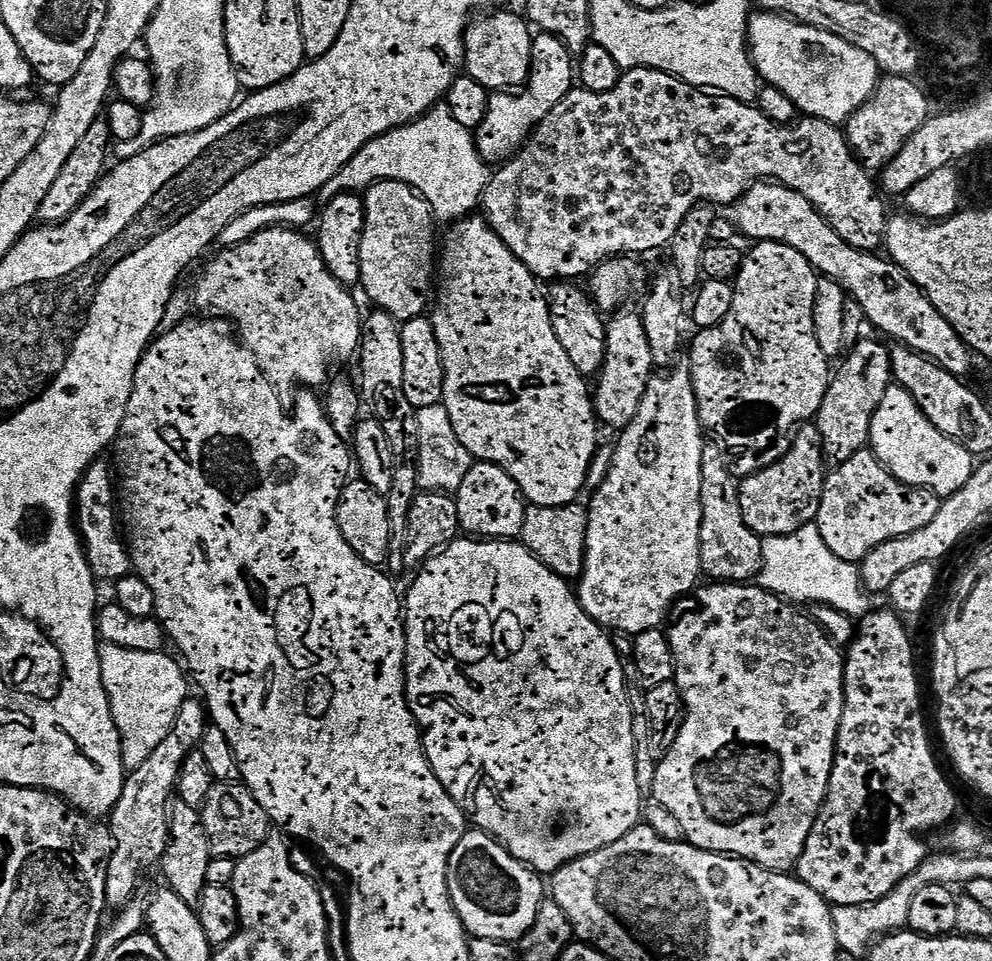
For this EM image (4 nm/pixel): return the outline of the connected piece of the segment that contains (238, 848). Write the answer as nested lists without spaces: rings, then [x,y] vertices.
[[[213,783],[203,808],[199,809],[200,827],[213,857],[228,856],[231,860],[250,854],[264,843],[270,835],[270,821],[254,794],[243,783]]]

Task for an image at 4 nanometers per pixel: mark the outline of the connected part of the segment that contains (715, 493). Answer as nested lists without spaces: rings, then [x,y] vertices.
[[[716,442],[705,443],[702,454],[702,530],[700,531],[700,570],[709,581],[725,584],[747,584],[755,581],[762,570],[763,539],[746,526],[742,518],[740,505],[740,486],[737,477],[732,477],[728,464],[724,461],[725,453]]]

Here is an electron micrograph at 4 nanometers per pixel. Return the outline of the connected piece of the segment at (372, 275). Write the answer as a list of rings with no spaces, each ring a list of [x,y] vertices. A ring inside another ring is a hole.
[[[378,180],[368,187],[363,197],[366,222],[362,244],[359,246],[361,289],[364,288],[377,309],[391,314],[397,323],[410,321],[427,311],[432,298],[438,254],[438,224],[433,210],[419,192],[415,192],[409,184],[397,180]]]

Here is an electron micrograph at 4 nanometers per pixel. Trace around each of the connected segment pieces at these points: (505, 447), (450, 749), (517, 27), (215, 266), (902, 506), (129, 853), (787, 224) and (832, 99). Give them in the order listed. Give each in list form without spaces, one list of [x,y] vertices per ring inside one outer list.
[[[473,214],[455,221],[449,228],[452,229],[448,237],[442,240],[438,287],[430,319],[444,367],[442,403],[450,414],[450,422],[454,422],[454,434],[458,434],[458,442],[477,461],[502,466],[518,482],[529,505],[575,504],[581,499],[580,491],[585,491],[590,462],[598,447],[598,421],[589,381],[574,370],[574,362],[570,362],[562,342],[558,342],[558,334],[554,334],[541,281],[526,270],[521,260],[514,258],[487,220]]]
[[[457,538],[453,540],[447,548],[440,549],[431,560],[427,560],[415,573],[415,576],[416,581],[408,588],[408,596],[406,592],[402,600],[404,637],[408,640],[408,655],[404,661],[404,692],[408,695],[408,705],[412,711],[412,716],[416,719],[418,727],[420,727],[426,758],[430,762],[438,782],[442,782],[442,786],[450,794],[450,798],[454,798],[454,802],[463,810],[465,817],[471,823],[473,820],[476,823],[473,825],[479,831],[485,832],[486,835],[496,839],[511,856],[518,858],[529,868],[541,874],[557,872],[559,868],[566,867],[570,862],[574,862],[586,854],[594,854],[598,850],[618,842],[618,838],[622,838],[631,828],[637,827],[642,820],[642,803],[640,804],[642,793],[638,790],[638,774],[636,773],[636,737],[638,729],[632,725],[632,708],[628,705],[628,688],[624,685],[624,664],[620,661],[615,646],[612,645],[613,637],[600,625],[595,624],[590,618],[590,614],[586,614],[586,610],[582,610],[573,585],[569,581],[563,580],[558,574],[554,574],[546,566],[542,566],[542,562],[538,562],[538,558],[534,558],[534,554],[530,554],[530,550],[525,548],[523,543],[516,540],[485,540],[483,538]]]
[[[508,11],[481,15],[473,19],[464,32],[463,71],[474,78],[474,82],[482,82],[492,94],[523,89],[532,72],[533,29],[523,15],[515,16]]]
[[[267,228],[258,234],[254,234],[254,238],[250,238],[246,242],[242,242],[233,248],[225,248],[217,251],[217,256],[209,262],[204,268],[204,273],[196,280],[196,304],[201,308],[201,313],[207,314],[212,318],[219,318],[225,322],[230,322],[234,329],[235,335],[238,337],[241,345],[247,351],[251,352],[256,357],[257,361],[265,362],[264,360],[281,360],[298,379],[301,380],[301,385],[316,386],[312,384],[327,385],[330,379],[331,370],[335,364],[344,364],[348,359],[355,357],[360,351],[360,322],[362,319],[362,311],[356,305],[356,300],[351,296],[349,289],[342,283],[338,282],[338,278],[334,278],[330,274],[330,270],[322,262],[322,254],[319,248],[316,247],[315,239],[304,237],[303,231],[295,228]]]
[[[866,447],[858,450],[854,458],[835,465],[825,475],[822,502],[818,506],[814,523],[822,534],[822,542],[826,542],[826,546],[830,546],[830,550],[834,550],[838,558],[863,562],[882,542],[890,542],[894,538],[914,534],[914,530],[922,530],[922,526],[929,524],[934,514],[940,512],[941,503],[941,497],[935,496],[930,490],[911,488],[898,482],[898,478],[894,478],[894,474],[890,474],[890,470],[882,466],[880,459],[872,453],[871,447]]]
[[[189,698],[182,702],[182,706],[178,710],[178,718],[174,722],[170,734],[166,734],[166,738],[162,738],[158,750],[154,750],[154,754],[150,754],[150,758],[146,758],[146,762],[142,762],[142,766],[133,768],[127,773],[122,794],[116,805],[112,807],[110,813],[112,850],[108,855],[106,865],[106,894],[104,895],[109,909],[119,910],[127,907],[133,899],[132,894],[140,884],[140,875],[143,874],[144,867],[151,860],[152,863],[159,861],[164,854],[165,846],[168,844],[168,805],[174,799],[178,774],[182,770],[182,762],[186,762],[189,754],[199,749],[204,732],[210,727],[207,707],[199,699],[196,700]]]
[[[757,182],[744,192],[734,205],[734,223],[739,235],[749,236],[749,241],[769,240],[786,246],[794,246],[806,262],[816,269],[821,277],[837,280],[851,299],[858,302],[864,311],[864,319],[880,332],[889,336],[889,341],[897,345],[913,348],[927,360],[932,360],[939,368],[945,368],[950,374],[967,377],[972,368],[973,353],[964,339],[956,333],[954,326],[938,314],[927,294],[891,259],[874,252],[860,252],[850,242],[838,238],[838,234],[794,190],[775,182]]]
[[[760,10],[749,19],[748,51],[761,81],[767,87],[782,90],[794,102],[797,113],[837,126],[849,120],[874,95],[882,79],[874,58],[858,50],[858,46],[850,46],[850,42],[826,34],[826,30],[797,24],[777,12]]]

